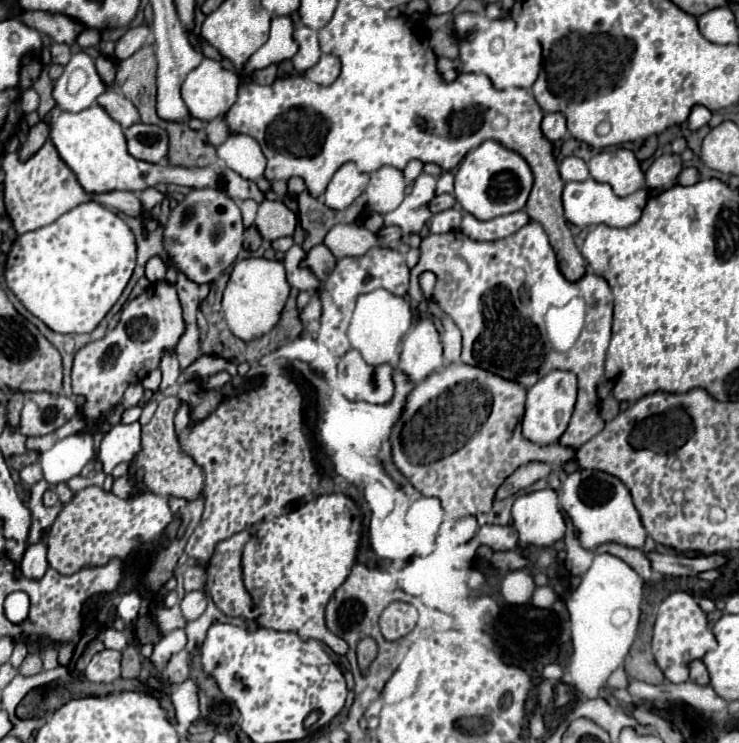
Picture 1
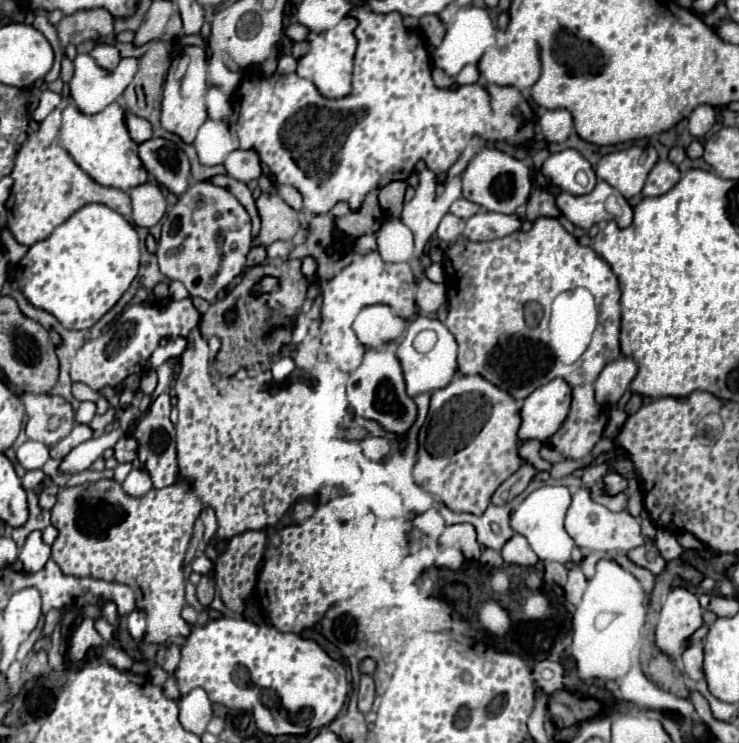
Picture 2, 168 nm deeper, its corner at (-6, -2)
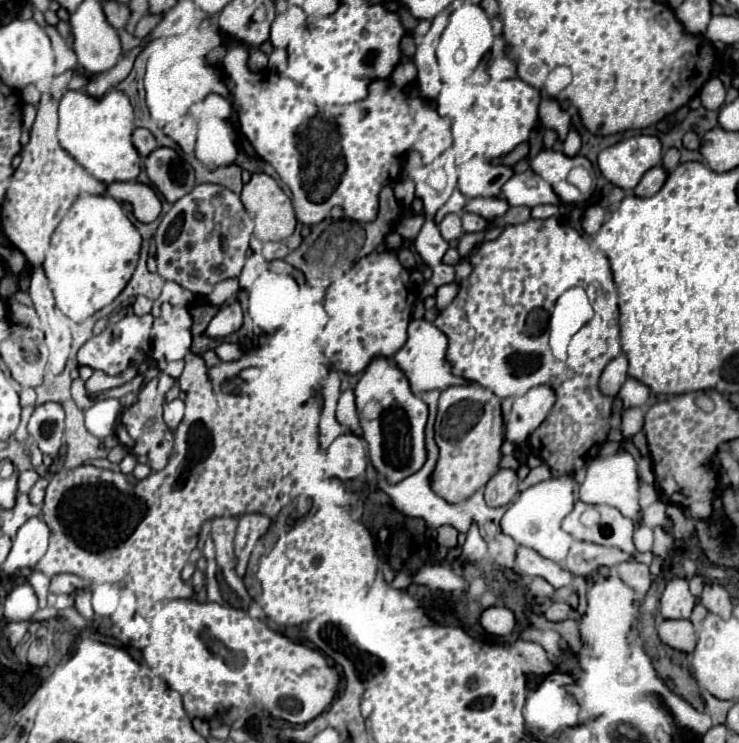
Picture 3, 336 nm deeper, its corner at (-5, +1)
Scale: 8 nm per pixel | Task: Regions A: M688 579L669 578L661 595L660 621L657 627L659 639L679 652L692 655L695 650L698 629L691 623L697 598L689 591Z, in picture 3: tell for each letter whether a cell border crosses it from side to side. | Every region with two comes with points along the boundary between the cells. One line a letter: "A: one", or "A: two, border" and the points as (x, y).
A: two, border (660, 619), (675, 619), (689, 619)

